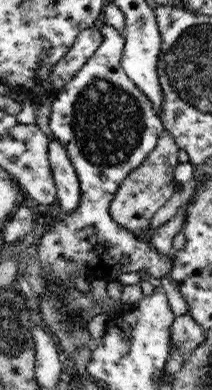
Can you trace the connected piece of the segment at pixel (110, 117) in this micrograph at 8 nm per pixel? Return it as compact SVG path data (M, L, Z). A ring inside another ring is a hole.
M106 23L99 28L99 31L103 37L101 45L72 79L52 95L52 107L48 119L52 135L70 156L72 166L77 173L81 194L79 207L72 213L62 214L56 218L50 224L48 232L37 241L38 261L42 263L44 271L52 275L64 289L75 285L72 277L78 273L87 273L90 281L98 277L107 282L118 282L118 276L122 273L136 271L157 283L160 277L170 273L173 268L173 258L161 255L148 241L134 236L120 224L116 224L109 213L111 202L119 186L130 172L142 165L148 154L156 147L165 127L152 102L122 69L121 57L126 42L124 36L115 27Z

